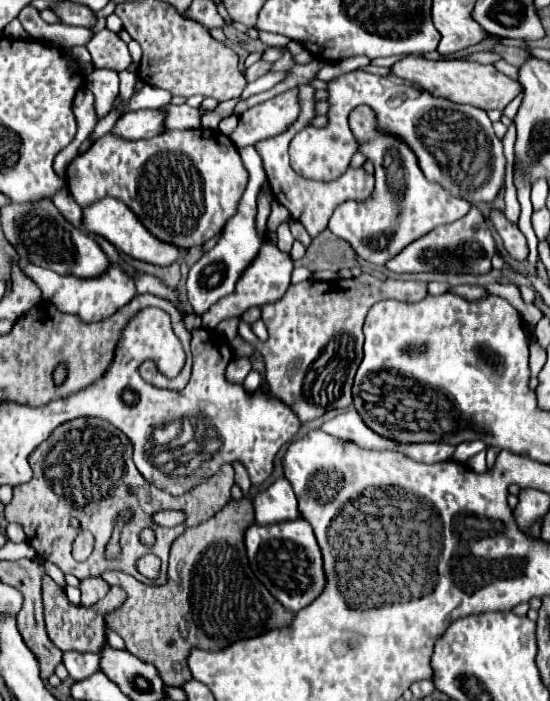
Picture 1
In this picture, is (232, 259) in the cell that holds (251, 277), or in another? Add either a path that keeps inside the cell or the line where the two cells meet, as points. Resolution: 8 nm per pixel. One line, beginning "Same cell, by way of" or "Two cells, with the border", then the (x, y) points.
Two cells, with the border (202, 317), (216, 302), (232, 294), (238, 278), (250, 265), (256, 254), (258, 254), (262, 238)

